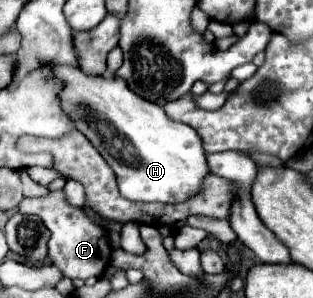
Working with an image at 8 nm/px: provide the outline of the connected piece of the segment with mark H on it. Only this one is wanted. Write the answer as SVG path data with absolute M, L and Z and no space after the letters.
M54 66L52 76L66 84L60 94L62 110L70 114L76 128L90 138L92 146L110 164L126 200L176 204L202 190L210 168L204 142L194 128L170 120L162 106L138 98L118 76L88 76L78 66Z

